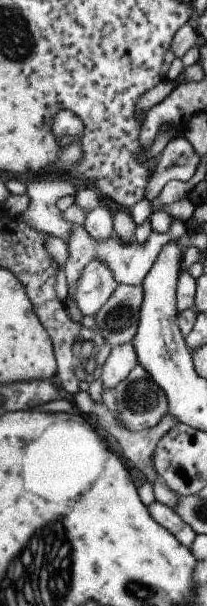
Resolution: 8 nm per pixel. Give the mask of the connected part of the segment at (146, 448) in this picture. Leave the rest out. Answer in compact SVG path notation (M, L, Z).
M77 391L77 393L73 395L73 403L75 403L75 407L81 411L81 415L91 415L91 417L95 419L95 423L103 429L103 433L105 433L105 435L111 435L111 437L117 441L123 459L129 461L129 465L131 465L133 469L137 469L139 473L143 473L145 479L147 479L147 483L155 483L155 481L159 479L159 475L157 475L157 471L155 471L155 465L153 465L153 455L155 455L155 447L157 447L159 439L175 425L175 423L173 423L173 415L167 413L167 415L163 415L163 417L157 421L157 425L153 425L151 429L143 429L143 431L139 431L139 433L131 433L129 429L117 425L115 415L113 415L103 403L95 403L95 401L89 397L87 391Z

